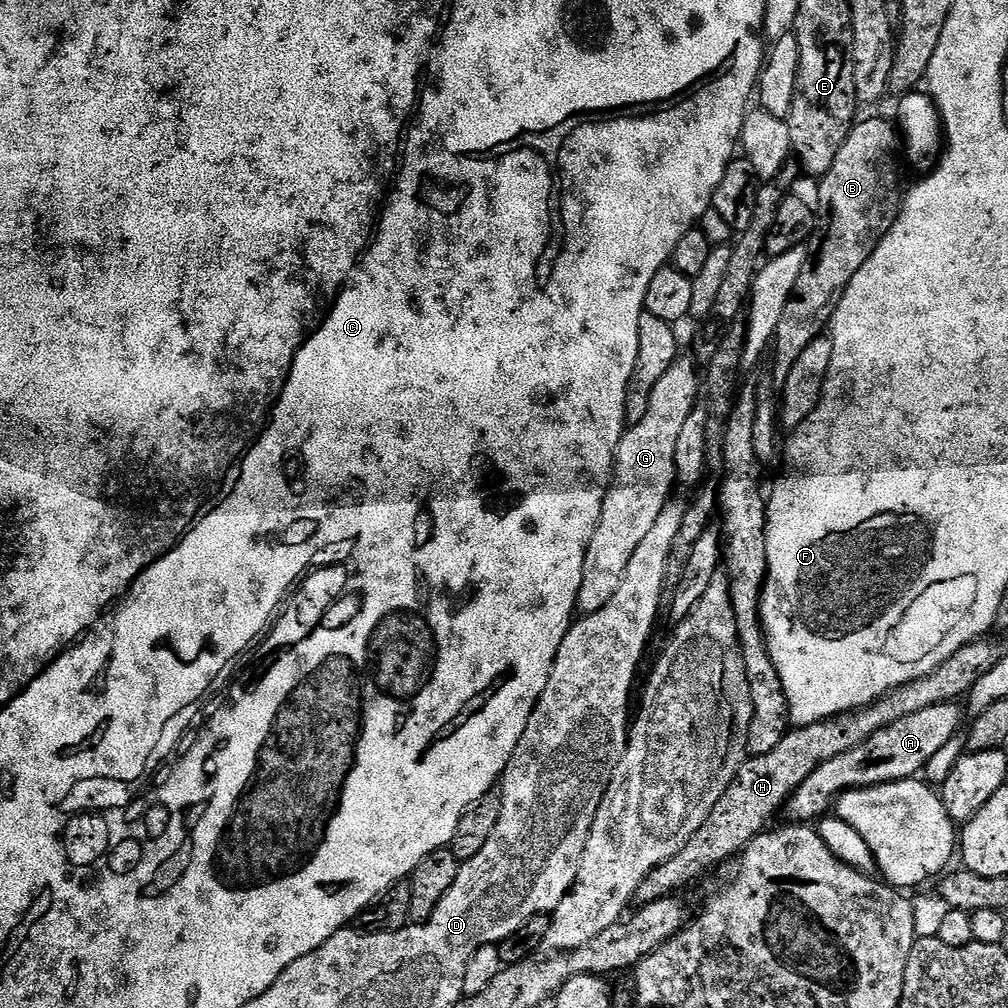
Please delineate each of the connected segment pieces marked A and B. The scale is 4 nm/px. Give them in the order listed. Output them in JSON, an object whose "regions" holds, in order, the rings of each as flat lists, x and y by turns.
{"regions":[[[956,702,918,710,918,714,909,714,894,722,894,726,878,730,878,734,854,746,854,750,846,750,846,754,838,754,838,758,822,762,822,766,814,769,788,800,787,819,792,822,816,822,827,813,824,812,827,808,829,811,835,805,843,792,852,788,873,788,875,784,893,784,895,780,919,777,927,769,930,758,934,758,934,754,938,754,938,750,945,748,950,741,957,739,960,712,962,716,961,705]],[[857,119,855,123,853,123,852,129,848,132,846,142,842,142,842,146,834,158,834,166,830,166,830,170,825,176,819,177,818,184,820,184,820,189,816,192,816,204,814,200,814,212,816,217,814,220,814,227,810,233,810,239,806,244,808,257,802,266,802,274,798,274,798,286,794,286,794,294,790,294,790,302,786,302,786,310,782,313,782,318,778,322,778,330,774,337,776,361,772,364,772,373,770,373,770,376,777,385,782,386,786,382,786,378,790,378,790,370,798,363,798,357,802,354,802,350,806,350,806,346,810,346,810,342,814,342,819,336,825,335,826,329,831,325,833,314,838,310,838,302,842,302,842,294,846,294,846,286,852,281,854,274,858,274,858,270,862,270,866,258,870,258,870,254,874,254,874,250,880,245,880,240,885,236,891,224,896,220,898,209,902,203,902,188,900,192,900,168,896,165,896,148,898,152,898,128,893,121,891,124,888,120]]]}

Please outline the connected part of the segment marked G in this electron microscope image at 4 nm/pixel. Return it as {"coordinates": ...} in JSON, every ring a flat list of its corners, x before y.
{"coordinates":[[677,359,676,364,666,370,665,376,650,393,650,406,647,407,642,422,631,425,616,447,611,487,604,497,594,538,586,550,582,586,578,590,576,603,581,613,602,610,602,606,606,606,606,602,610,602,610,598,618,594,618,586,622,586,622,578,626,574,626,566,630,566,630,558,634,558,634,550,642,546,642,538,650,534,654,522,658,522,658,514,662,514,662,510,670,503,671,496,668,495,672,492,672,484,677,483,674,449,678,447,678,433,686,423,686,418,690,418,690,410,698,404,697,365,691,359,684,359]]}

